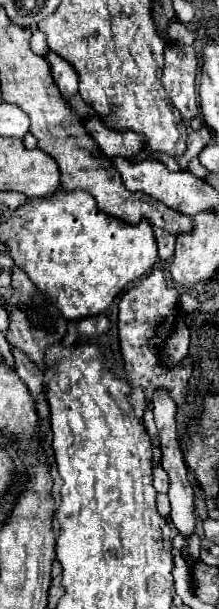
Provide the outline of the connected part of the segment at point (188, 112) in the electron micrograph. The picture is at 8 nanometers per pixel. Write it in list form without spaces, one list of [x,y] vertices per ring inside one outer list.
[[[167,45],[163,86],[171,103],[184,121],[194,119],[200,113],[196,89],[197,57],[193,47]]]

